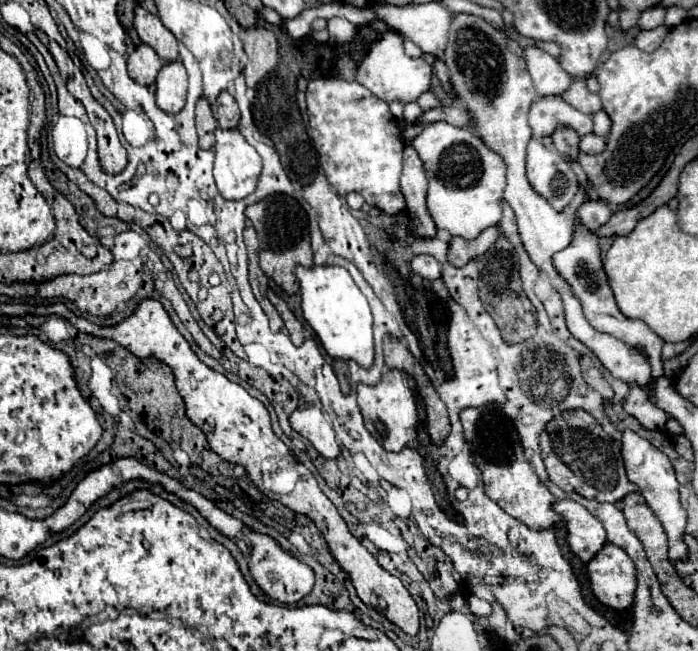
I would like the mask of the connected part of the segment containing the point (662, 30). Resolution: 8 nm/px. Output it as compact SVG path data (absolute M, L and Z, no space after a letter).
M664 25L656 27L652 31L638 31L634 45L638 49L642 49L642 51L654 51L654 49L658 49L662 45L662 41L664 41L666 35L668 35L668 29Z

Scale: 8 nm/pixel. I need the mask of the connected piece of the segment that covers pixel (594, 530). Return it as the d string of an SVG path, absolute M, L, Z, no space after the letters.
M560 499L552 503L552 509L566 521L570 549L588 563L606 543L606 531L602 523L580 503L572 499Z

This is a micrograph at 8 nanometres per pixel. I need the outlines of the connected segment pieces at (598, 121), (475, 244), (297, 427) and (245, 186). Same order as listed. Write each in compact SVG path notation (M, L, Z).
M604 109L594 115L594 133L596 135L608 135L610 127L612 127L612 121L610 121L608 113L604 113Z
M488 227L484 229L476 239L468 241L464 237L454 237L450 243L450 251L448 251L448 259L454 267L462 267L464 263L468 263L470 259L486 253L494 241L500 237L498 227Z
M302 407L292 413L290 423L294 431L298 431L302 437L306 437L320 455L326 459L336 459L340 455L340 445L336 441L336 433L330 425L330 421L324 417L324 413L318 407Z
M216 129L214 135L216 135L214 179L216 179L218 191L222 193L224 199L242 199L256 189L260 169L262 169L262 159L238 129Z

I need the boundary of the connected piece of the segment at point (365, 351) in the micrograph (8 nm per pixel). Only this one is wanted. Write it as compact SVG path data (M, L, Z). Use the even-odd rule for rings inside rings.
M298 265L296 277L300 281L304 319L316 331L326 353L330 357L354 359L362 367L370 367L374 361L372 313L366 297L352 281L350 273L338 265L312 265L312 267Z

